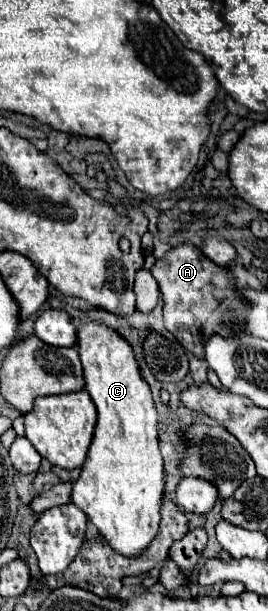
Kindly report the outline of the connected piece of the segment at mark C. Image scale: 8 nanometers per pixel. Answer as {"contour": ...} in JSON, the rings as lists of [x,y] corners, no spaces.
{"contour":[[[80,327],[78,353],[84,367],[86,391],[90,393],[98,409],[98,423],[88,451],[88,459],[82,467],[80,477],[74,483],[72,503],[88,515],[88,519],[98,527],[102,539],[106,539],[106,543],[116,553],[126,557],[138,557],[158,535],[160,507],[164,495],[164,461],[158,447],[158,415],[152,391],[146,379],[142,377],[132,345],[118,331],[110,327]]]}

